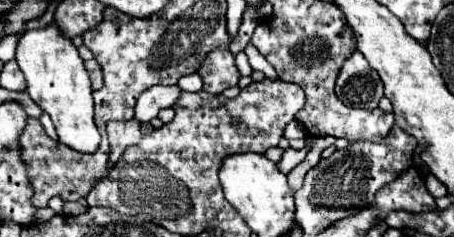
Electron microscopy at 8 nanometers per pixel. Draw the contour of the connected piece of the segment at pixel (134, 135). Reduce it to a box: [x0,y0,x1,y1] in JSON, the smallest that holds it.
[107,119,143,167]

